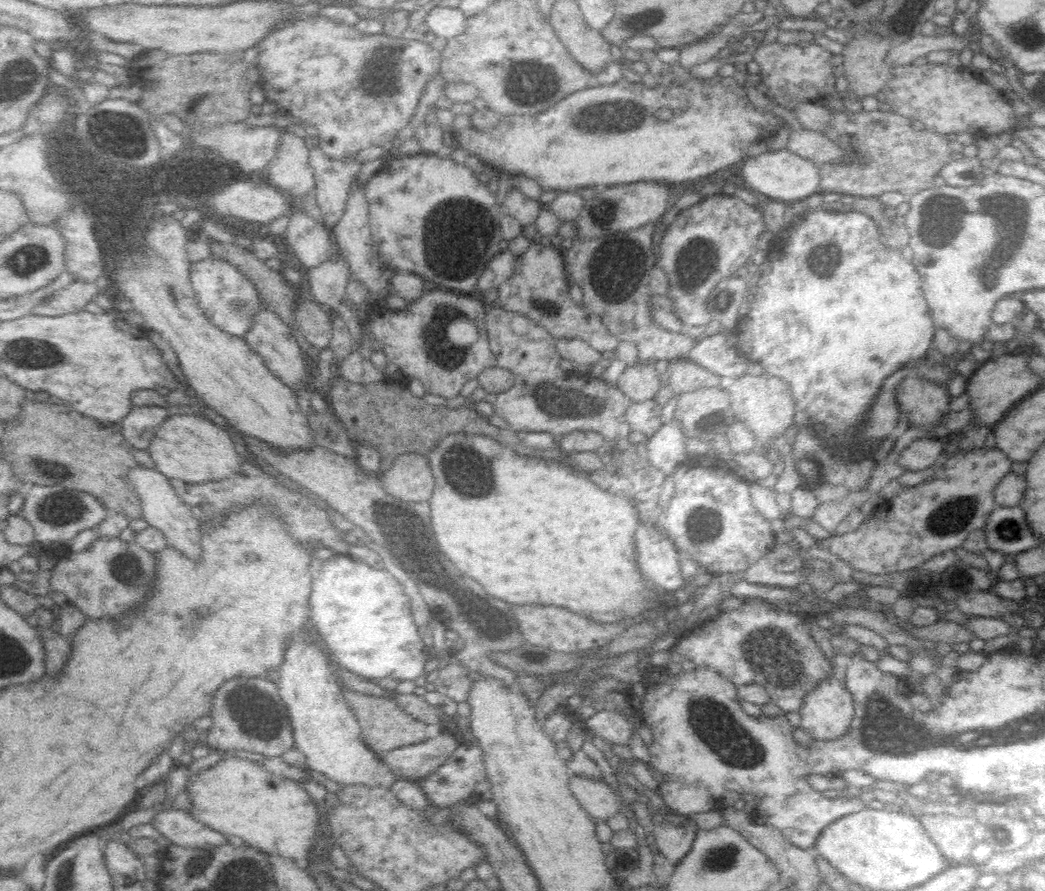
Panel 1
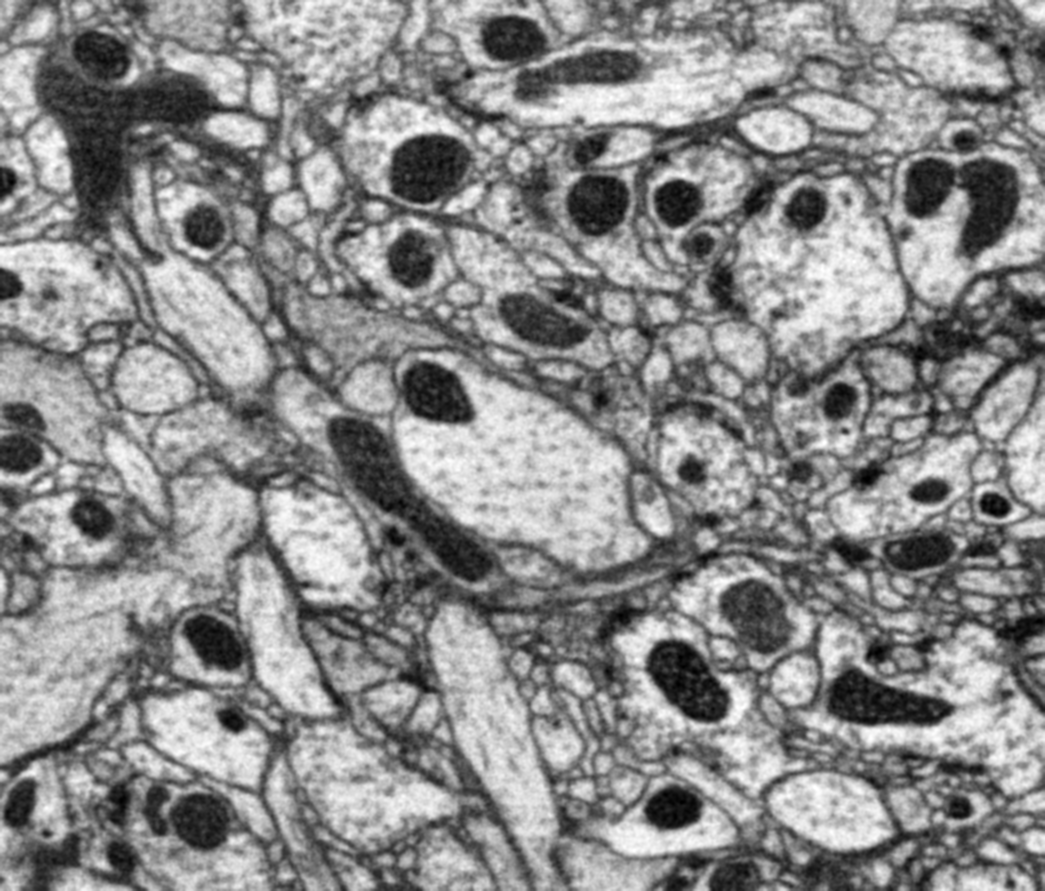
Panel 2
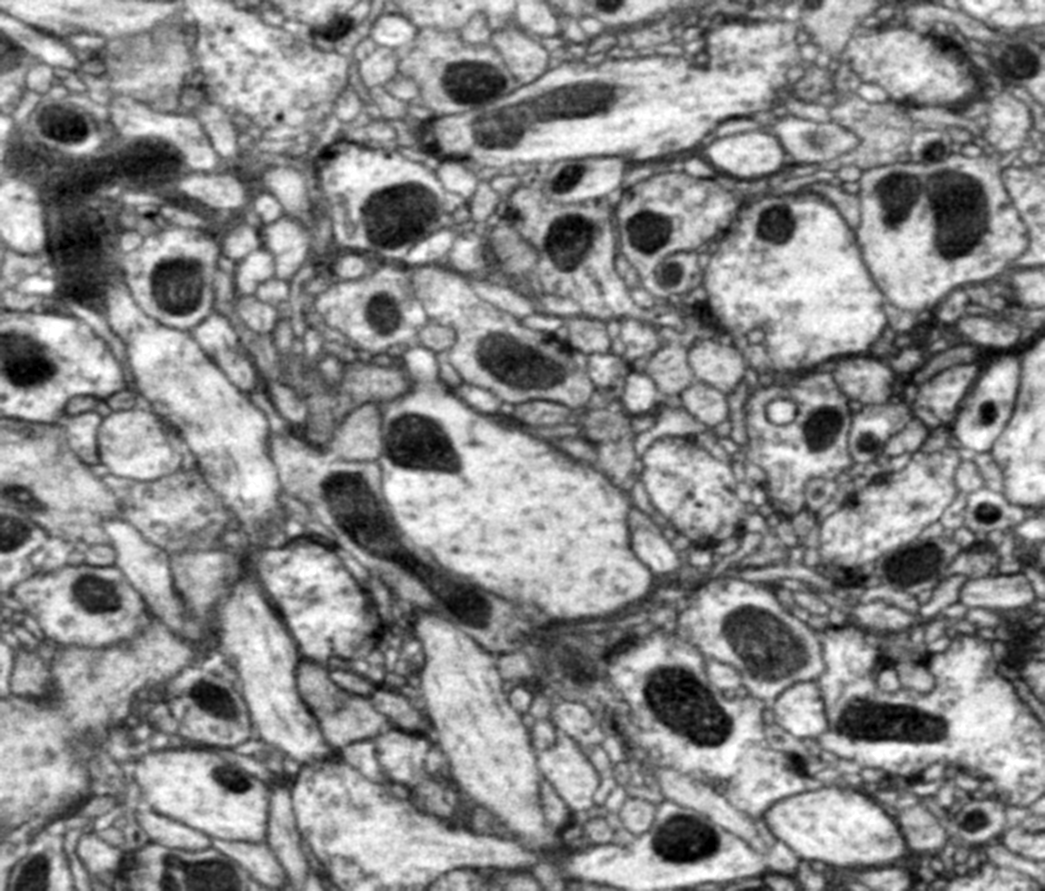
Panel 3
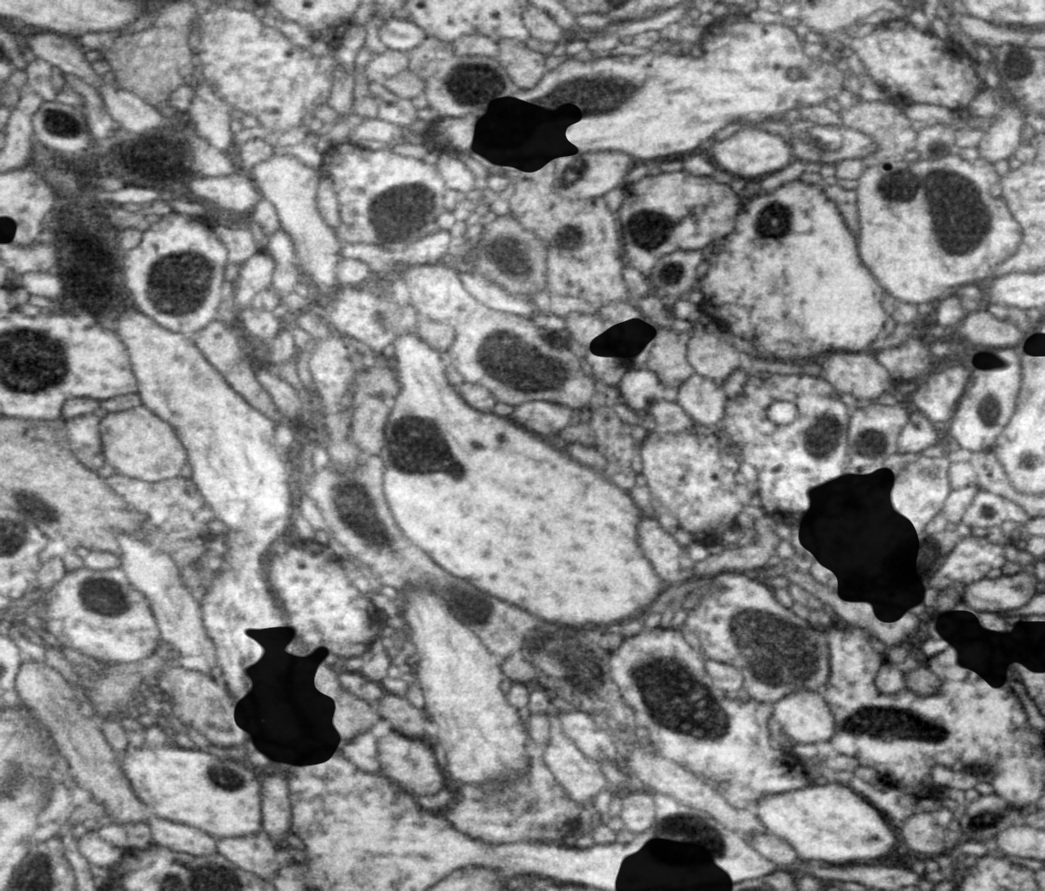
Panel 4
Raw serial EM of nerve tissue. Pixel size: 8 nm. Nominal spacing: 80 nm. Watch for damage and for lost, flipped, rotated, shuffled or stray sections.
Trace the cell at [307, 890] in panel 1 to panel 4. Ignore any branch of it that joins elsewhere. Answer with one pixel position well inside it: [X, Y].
[257, 855]

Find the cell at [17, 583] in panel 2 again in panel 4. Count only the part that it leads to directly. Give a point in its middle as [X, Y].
[81, 741]

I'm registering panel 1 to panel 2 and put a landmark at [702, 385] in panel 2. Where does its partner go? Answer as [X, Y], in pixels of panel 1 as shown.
[715, 440]

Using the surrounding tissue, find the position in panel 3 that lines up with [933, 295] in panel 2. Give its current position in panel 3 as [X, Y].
[909, 309]

